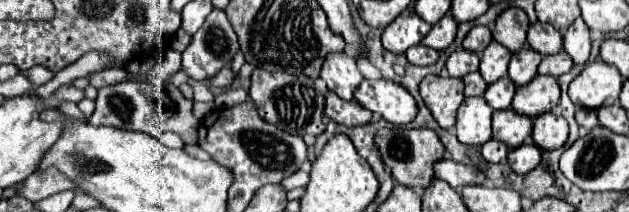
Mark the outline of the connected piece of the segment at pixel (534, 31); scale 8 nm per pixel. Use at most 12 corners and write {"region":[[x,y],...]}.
{"region":[[546,23],[528,29],[528,45],[540,55],[562,49],[562,35]]}

